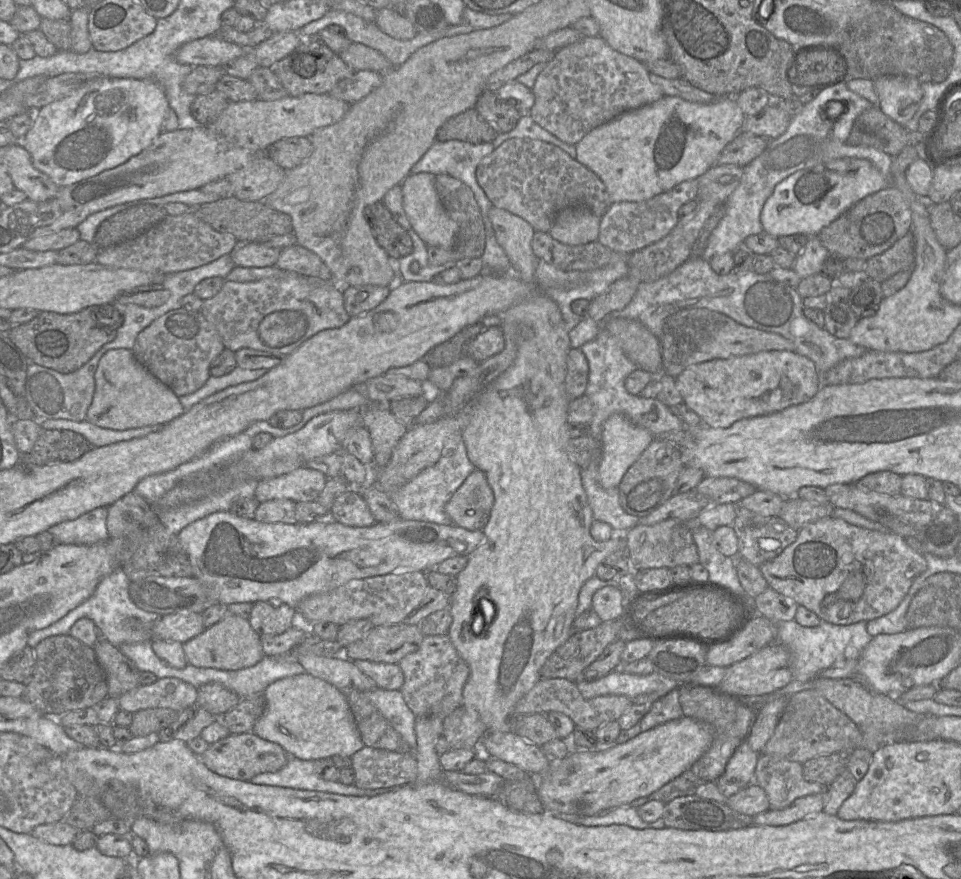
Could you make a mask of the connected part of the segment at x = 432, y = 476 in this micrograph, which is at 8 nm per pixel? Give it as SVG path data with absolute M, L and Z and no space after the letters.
M462 434L451 436L442 450L440 459L422 470L406 484L390 494L399 517L405 520L432 522L440 525L453 525L445 512L445 505L464 480L476 469L469 460Z

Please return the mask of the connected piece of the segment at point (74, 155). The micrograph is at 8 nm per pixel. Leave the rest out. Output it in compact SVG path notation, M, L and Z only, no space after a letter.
M99 77L92 80L80 88L73 91L70 95L54 101L34 113L33 125L26 135L18 141L30 154L33 166L46 174L52 182L59 188L69 186L87 178L93 177L105 170L115 168L131 157L139 154L146 149L158 137L158 135L165 131L164 122L168 116L170 106L163 88L156 82L146 79L132 79L132 78L115 78L115 77Z

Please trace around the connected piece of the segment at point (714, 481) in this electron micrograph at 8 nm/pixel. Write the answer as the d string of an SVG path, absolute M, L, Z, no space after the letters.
M705 477L695 489L705 495L712 505L738 504L757 491L750 483L730 477Z

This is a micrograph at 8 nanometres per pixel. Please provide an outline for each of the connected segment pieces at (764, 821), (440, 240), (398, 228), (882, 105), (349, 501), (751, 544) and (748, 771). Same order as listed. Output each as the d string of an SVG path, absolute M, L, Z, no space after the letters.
M825 793L812 794L796 799L782 810L768 810L753 817L754 825L783 826L823 811Z
M428 172L409 174L401 183L403 207L412 229L428 246L450 249L456 244L458 225L449 217L438 198L435 176Z
M382 201L369 207L369 221L376 242L393 261L413 251L413 241L408 231L393 218Z
M882 76L873 80L879 108L905 127L918 110L923 94L921 83L912 76Z
M349 488L335 499L330 518L351 527L369 527L377 522L357 488Z
M739 510L731 525L738 538L738 555L759 567L795 542L798 531L779 516Z
M751 732L746 733L742 737L741 744L729 759L724 772L727 778L738 781L742 786L747 786L753 782L759 757L759 753L753 751L748 744L750 734Z

